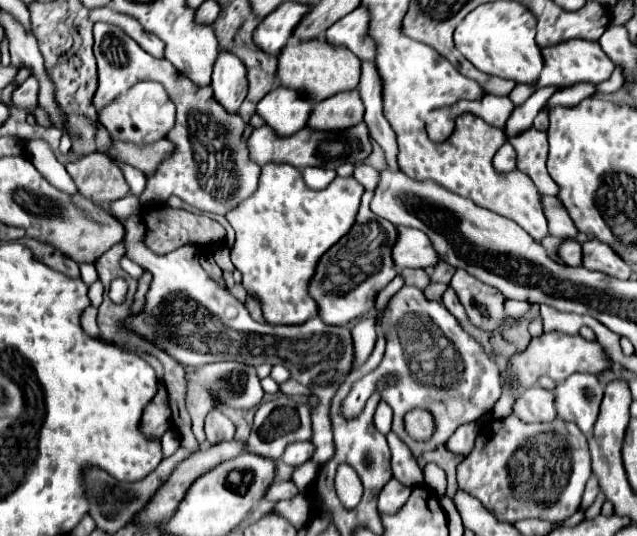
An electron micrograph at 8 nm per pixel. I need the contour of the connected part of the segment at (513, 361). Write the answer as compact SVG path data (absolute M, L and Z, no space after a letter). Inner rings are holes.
M543 333L541 337L531 339L531 343L527 345L525 351L515 353L509 357L505 369L501 371L501 387L503 393L499 397L499 401L493 407L493 417L501 419L511 415L511 407L515 403L515 399L519 397L521 391L529 389L539 377L547 375L551 377L555 383L565 381L565 377L573 375L573 373L601 373L609 369L609 357L603 353L601 345L597 345L597 341L585 341L581 335L565 335L565 333Z

